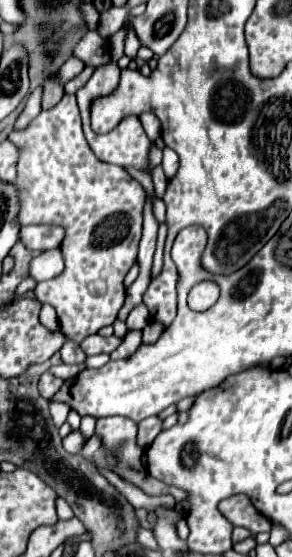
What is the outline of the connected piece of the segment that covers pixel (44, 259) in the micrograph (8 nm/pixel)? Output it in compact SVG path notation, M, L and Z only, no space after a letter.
M60 248L47 250L30 263L29 275L37 282L52 279L64 269L64 260Z

